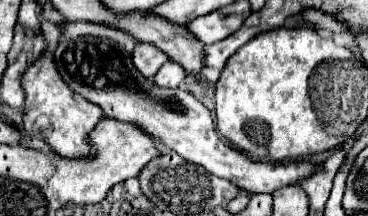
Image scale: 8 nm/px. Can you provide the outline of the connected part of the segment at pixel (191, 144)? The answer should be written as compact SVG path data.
M104 36L98 38L82 38L82 40L66 40L60 42L54 50L54 60L66 84L90 100L98 104L104 116L136 124L150 138L166 144L174 152L178 152L184 160L192 164L204 166L218 178L226 178L238 188L254 194L254 192L274 192L284 186L298 184L318 170L322 164L312 162L288 162L288 164L270 164L270 162L254 162L244 156L240 150L224 144L214 130L214 120L210 110L196 100L184 86L178 88L158 88L154 80L146 80L130 62L130 52Z

